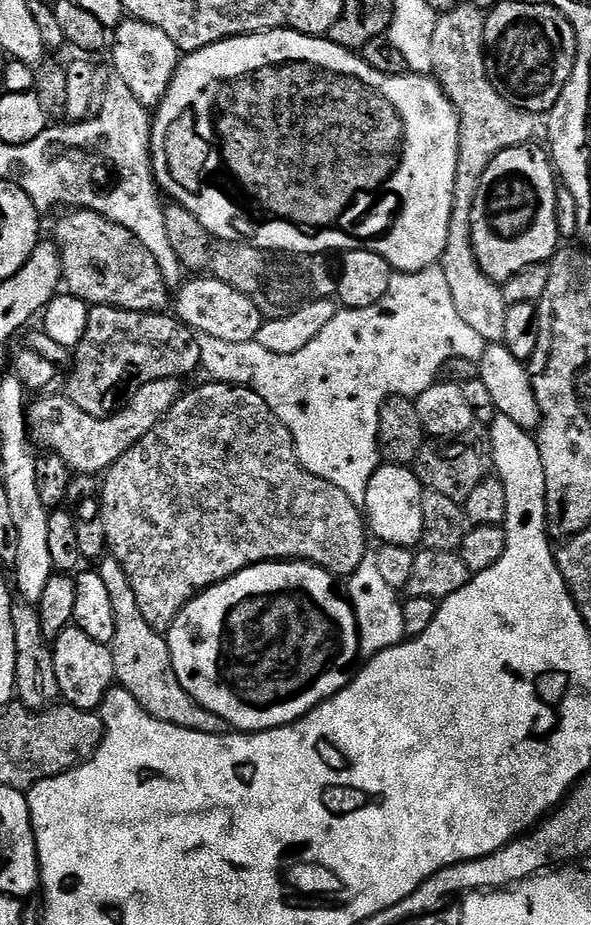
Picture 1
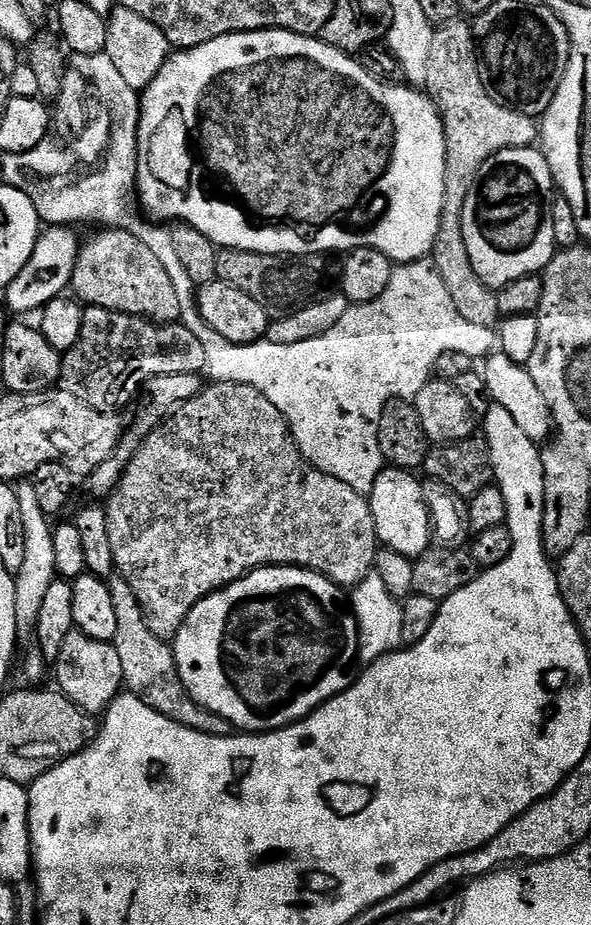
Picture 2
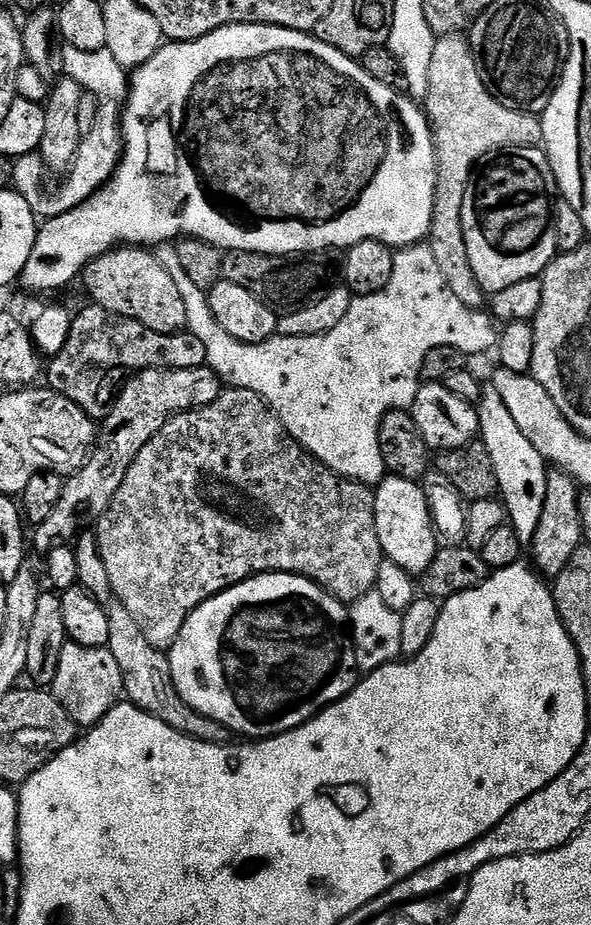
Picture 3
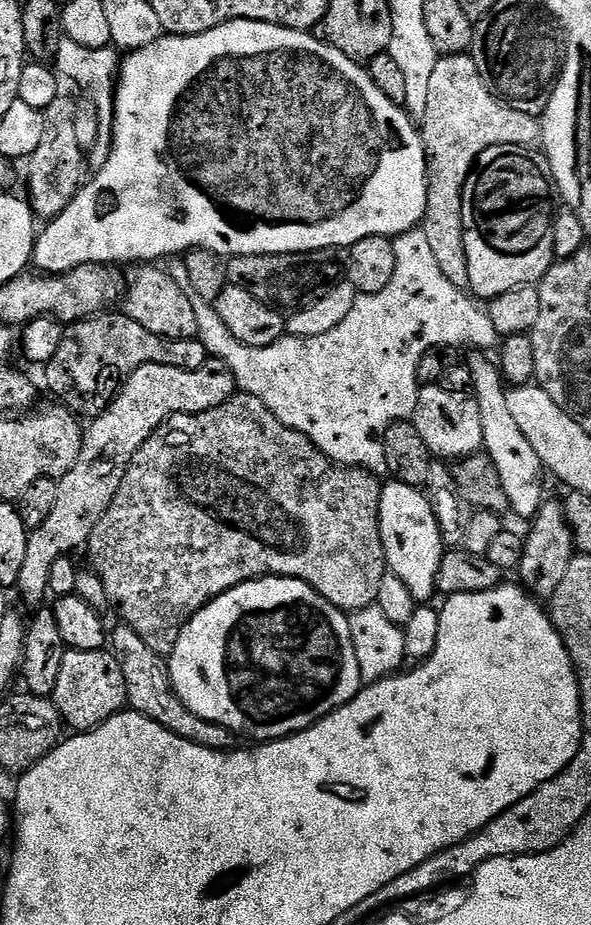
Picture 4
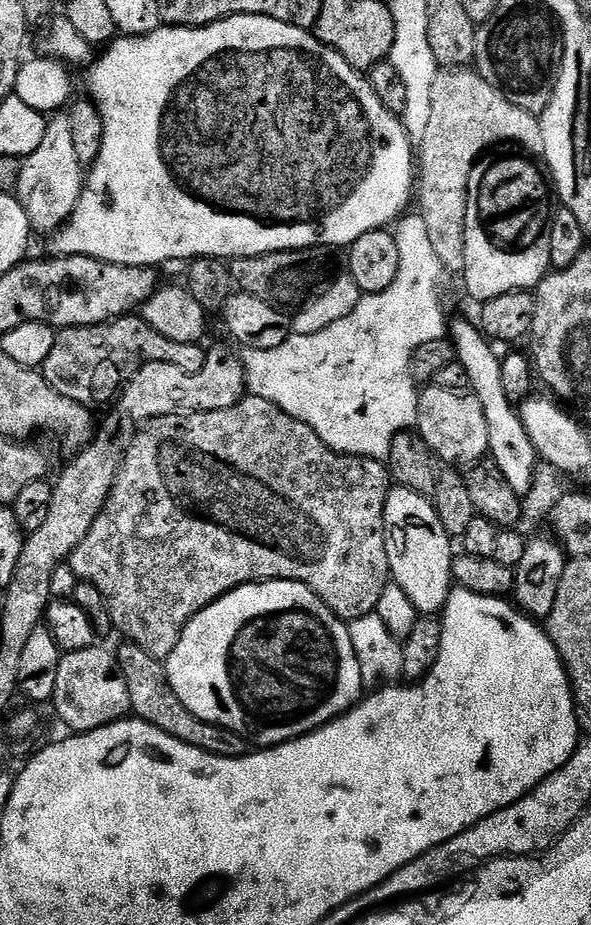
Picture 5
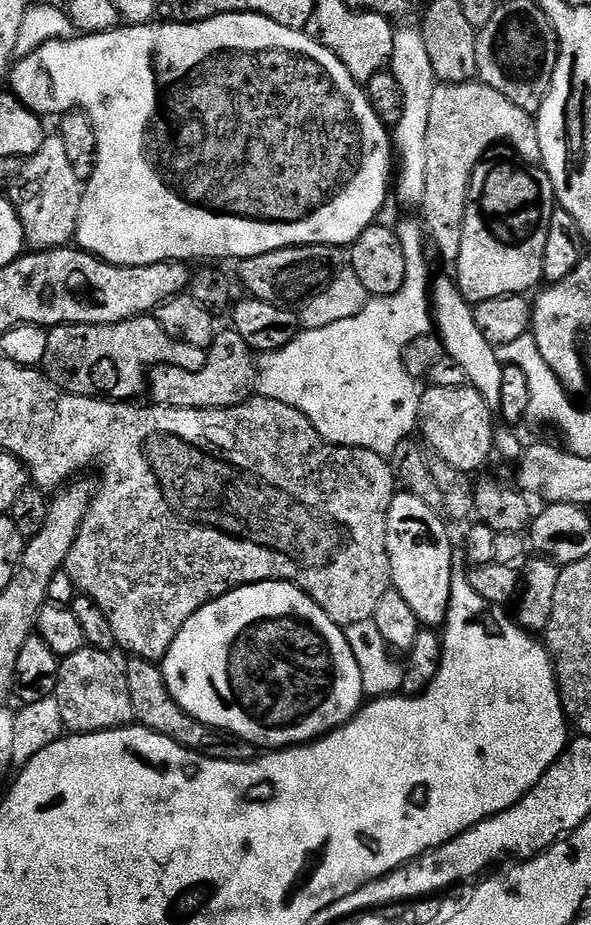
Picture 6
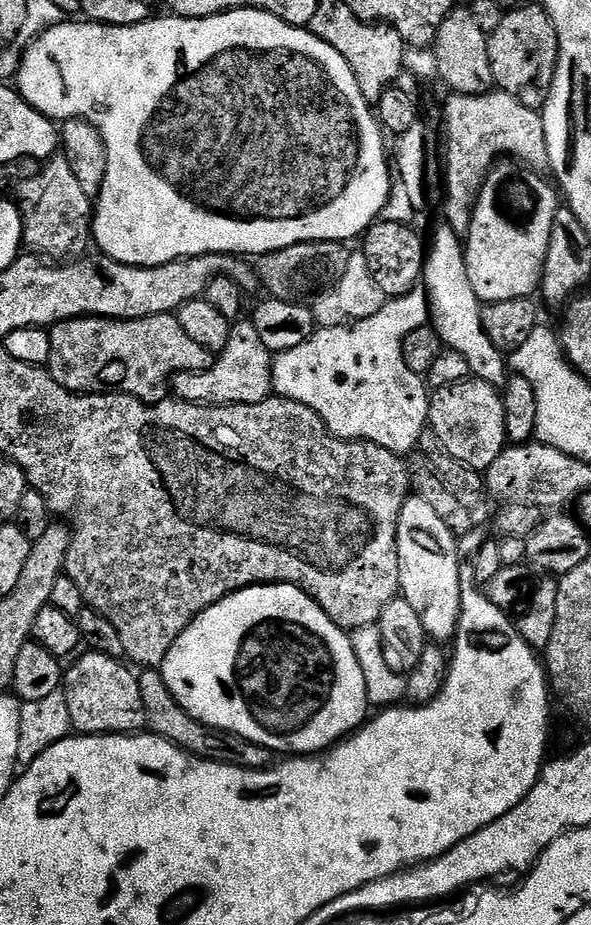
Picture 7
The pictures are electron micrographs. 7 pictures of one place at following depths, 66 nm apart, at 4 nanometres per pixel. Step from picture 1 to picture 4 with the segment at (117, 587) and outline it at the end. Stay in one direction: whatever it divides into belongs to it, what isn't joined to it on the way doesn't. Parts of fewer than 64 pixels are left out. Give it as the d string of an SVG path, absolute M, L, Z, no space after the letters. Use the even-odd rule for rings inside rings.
M121 623L120 628L113 627L110 632L110 651L118 658L118 666L122 666L122 678L126 678L126 694L131 711L141 712L146 718L158 722L166 730L178 734L178 738L186 738L186 742L194 742L198 746L206 746L215 752L227 752L235 749L238 737L226 726L218 726L209 720L198 718L194 710L190 710L178 698L172 689L172 680L168 677L168 665L165 657L150 650L142 638L131 626Z

